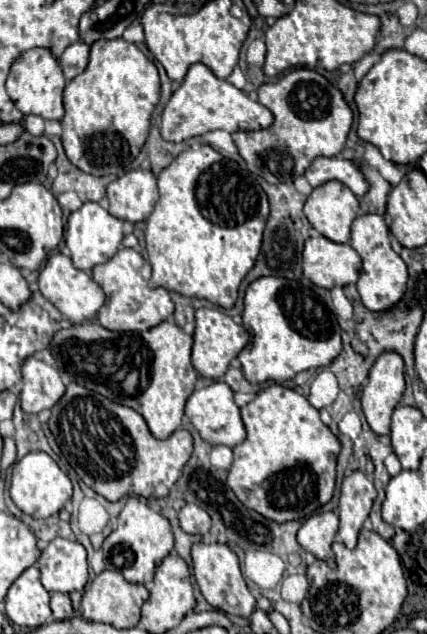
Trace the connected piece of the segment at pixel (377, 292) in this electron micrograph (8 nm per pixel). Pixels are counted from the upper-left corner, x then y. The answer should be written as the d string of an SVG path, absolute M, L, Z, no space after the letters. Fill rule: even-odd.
M364 214L358 216L352 224L352 240L350 246L360 254L362 258L362 274L356 284L358 294L362 304L374 312L388 312L394 304L398 304L406 292L406 282L408 282L408 270L404 260L392 250L390 246L390 232L384 222L384 216L378 214Z

